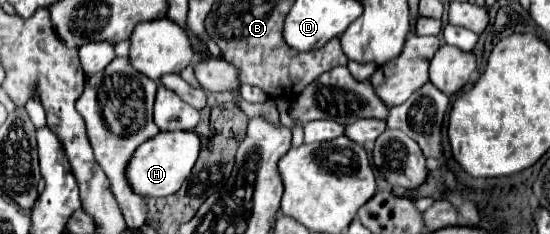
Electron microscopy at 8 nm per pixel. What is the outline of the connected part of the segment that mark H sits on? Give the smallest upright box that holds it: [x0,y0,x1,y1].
[125,130,201,198]

